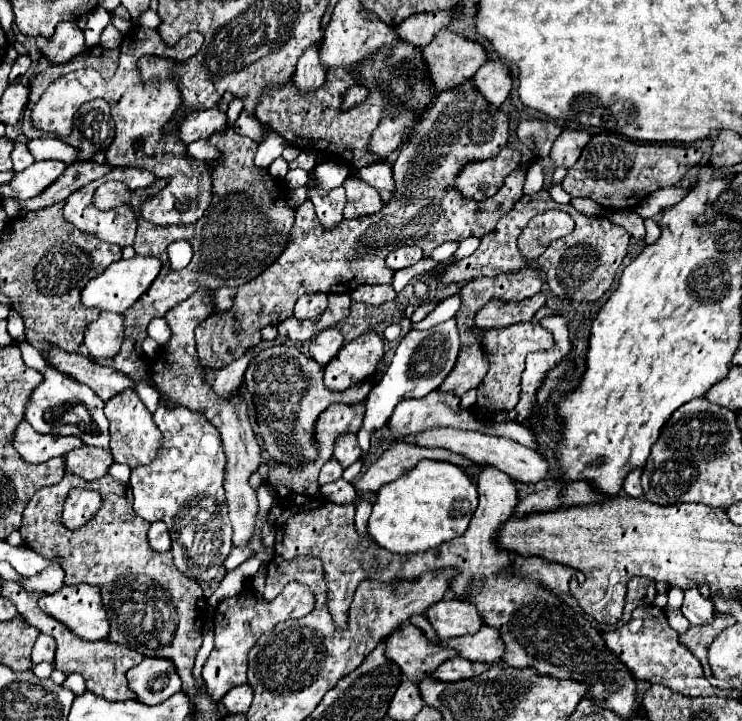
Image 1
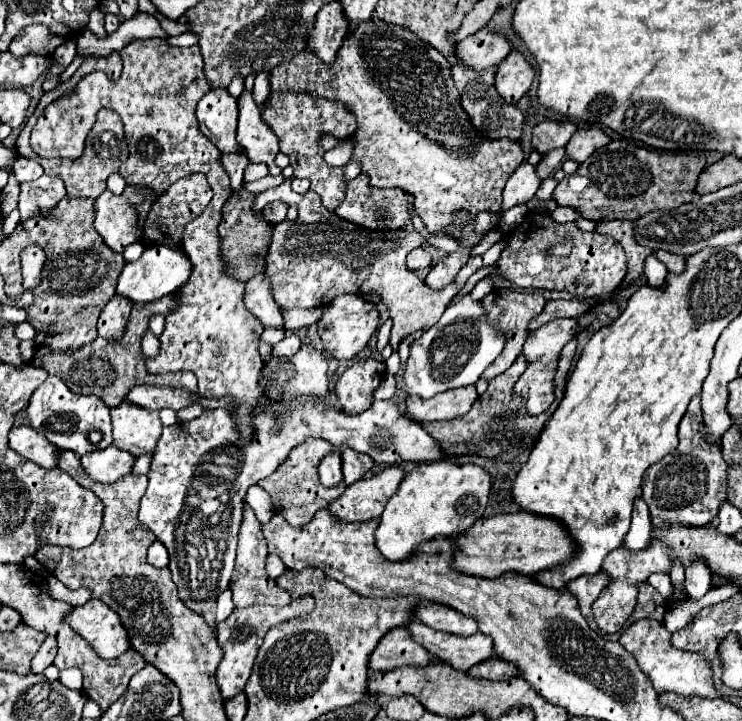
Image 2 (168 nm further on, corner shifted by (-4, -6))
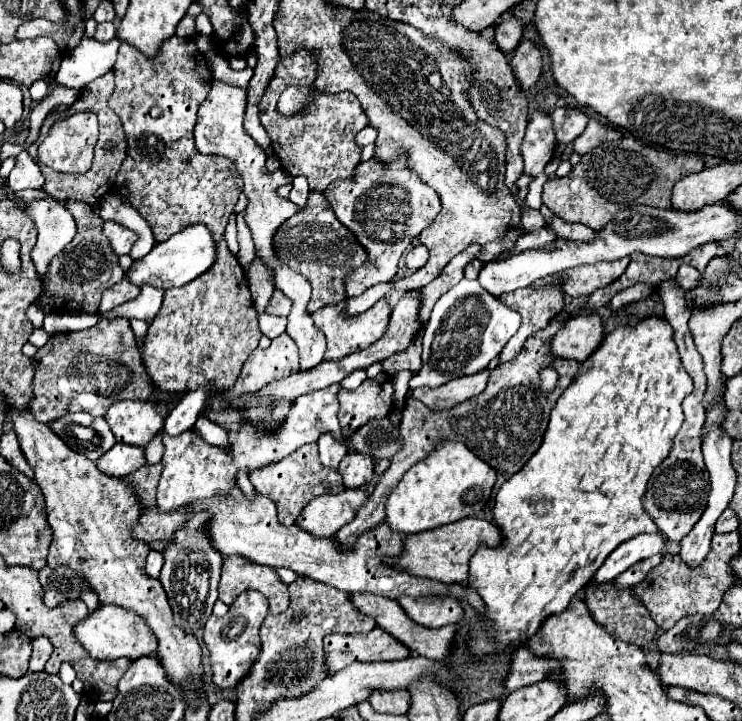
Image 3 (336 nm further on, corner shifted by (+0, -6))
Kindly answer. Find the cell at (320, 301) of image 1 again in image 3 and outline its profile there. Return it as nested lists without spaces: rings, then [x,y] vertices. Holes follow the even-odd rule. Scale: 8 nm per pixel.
[[[275,291],[275,293],[273,293],[273,299],[269,301],[267,313],[287,317],[287,315],[289,315],[289,311],[291,311],[291,307],[293,307],[293,301],[291,301],[291,299],[287,299],[281,291]]]

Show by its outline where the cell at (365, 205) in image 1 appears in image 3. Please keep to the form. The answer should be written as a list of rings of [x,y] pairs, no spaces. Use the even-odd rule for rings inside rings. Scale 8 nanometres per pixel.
[[[399,151],[393,163],[381,163],[375,157],[359,163],[349,177],[333,181],[323,195],[331,203],[337,219],[365,247],[369,259],[345,277],[347,297],[361,295],[369,285],[393,281],[399,269],[399,257],[441,211],[439,195],[431,187],[425,187],[415,171],[409,171],[407,151]]]

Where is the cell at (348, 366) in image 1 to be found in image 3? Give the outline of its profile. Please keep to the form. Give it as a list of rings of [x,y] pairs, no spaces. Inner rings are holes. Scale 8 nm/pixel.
[[[387,373],[367,379],[355,391],[339,391],[339,423],[345,437],[351,437],[369,419],[383,419],[393,411],[393,383]]]

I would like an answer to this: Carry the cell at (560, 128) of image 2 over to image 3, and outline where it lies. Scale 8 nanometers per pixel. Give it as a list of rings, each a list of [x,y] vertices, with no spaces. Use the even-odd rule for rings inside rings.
[[[559,107],[551,113],[553,125],[555,125],[555,135],[559,143],[571,143],[575,141],[587,127],[589,117],[573,107]]]

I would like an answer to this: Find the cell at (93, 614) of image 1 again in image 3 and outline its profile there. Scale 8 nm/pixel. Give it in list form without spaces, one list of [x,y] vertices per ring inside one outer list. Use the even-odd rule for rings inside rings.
[[[101,605],[97,611],[93,611],[85,621],[75,627],[75,637],[89,651],[89,655],[99,661],[115,661],[119,657],[137,659],[153,655],[157,651],[157,639],[149,631],[145,619],[141,619],[135,611],[117,605]]]

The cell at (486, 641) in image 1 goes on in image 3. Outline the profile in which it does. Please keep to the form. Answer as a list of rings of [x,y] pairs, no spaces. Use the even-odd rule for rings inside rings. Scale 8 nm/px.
[[[351,593],[351,603],[355,605],[357,611],[369,615],[375,619],[377,627],[381,627],[383,631],[387,631],[389,635],[393,635],[399,643],[403,643],[407,649],[411,649],[415,655],[433,659],[433,661],[443,661],[449,657],[451,653],[451,643],[455,637],[457,627],[455,625],[447,625],[447,627],[439,627],[439,629],[425,629],[423,625],[417,625],[415,621],[411,621],[405,611],[401,609],[401,605],[393,599],[385,599],[385,597],[377,597],[373,593]]]

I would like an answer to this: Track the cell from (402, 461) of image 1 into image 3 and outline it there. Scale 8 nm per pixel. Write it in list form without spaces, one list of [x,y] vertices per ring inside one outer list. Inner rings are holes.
[[[345,489],[337,495],[319,495],[297,517],[297,527],[313,537],[333,537],[345,523],[349,523],[361,503],[367,501],[363,489]]]

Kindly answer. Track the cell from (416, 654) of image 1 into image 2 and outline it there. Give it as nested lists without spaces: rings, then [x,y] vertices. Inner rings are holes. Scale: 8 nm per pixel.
[[[397,627],[389,631],[373,651],[369,667],[373,671],[393,671],[405,665],[425,667],[431,663],[429,651],[425,651],[413,637],[407,627]]]

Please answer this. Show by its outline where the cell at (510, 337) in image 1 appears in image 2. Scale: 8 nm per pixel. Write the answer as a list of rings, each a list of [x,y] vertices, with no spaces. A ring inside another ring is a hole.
[[[555,319],[555,321],[539,327],[539,329],[533,329],[527,335],[523,349],[521,349],[521,355],[525,359],[529,359],[529,363],[527,363],[527,369],[521,375],[521,379],[517,381],[517,387],[513,391],[517,391],[517,395],[523,399],[529,413],[539,415],[553,403],[553,377],[555,377],[555,371],[557,371],[557,359],[559,359],[563,345],[571,337],[575,337],[577,331],[579,331],[577,319]]]

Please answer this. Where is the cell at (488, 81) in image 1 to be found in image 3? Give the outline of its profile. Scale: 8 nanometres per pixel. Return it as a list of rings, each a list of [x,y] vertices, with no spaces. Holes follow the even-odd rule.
[[[523,39],[521,45],[513,51],[511,55],[511,69],[513,69],[513,75],[521,81],[521,87],[523,89],[529,89],[541,75],[541,67],[543,67],[543,59],[541,59],[541,51],[539,47],[529,41],[529,39]]]

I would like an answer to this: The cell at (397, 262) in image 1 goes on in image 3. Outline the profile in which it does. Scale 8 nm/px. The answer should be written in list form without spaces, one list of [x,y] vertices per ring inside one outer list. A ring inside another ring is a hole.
[[[415,245],[409,253],[407,253],[407,267],[417,271],[417,267],[425,265],[425,259],[429,259],[429,251],[425,245]]]

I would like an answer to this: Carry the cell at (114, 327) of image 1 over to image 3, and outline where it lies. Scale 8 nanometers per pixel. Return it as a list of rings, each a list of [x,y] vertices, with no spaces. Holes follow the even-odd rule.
[[[125,277],[121,279],[121,283],[117,283],[115,287],[111,287],[109,291],[103,291],[103,299],[99,305],[101,313],[107,313],[131,299],[135,299],[139,295],[139,287],[133,287]]]

